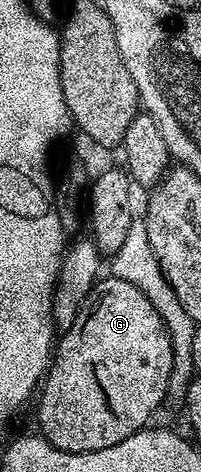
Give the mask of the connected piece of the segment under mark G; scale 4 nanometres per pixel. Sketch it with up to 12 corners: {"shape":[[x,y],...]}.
{"shape":[[101,277],[55,343],[39,433],[122,444],[168,395],[154,304]]}

